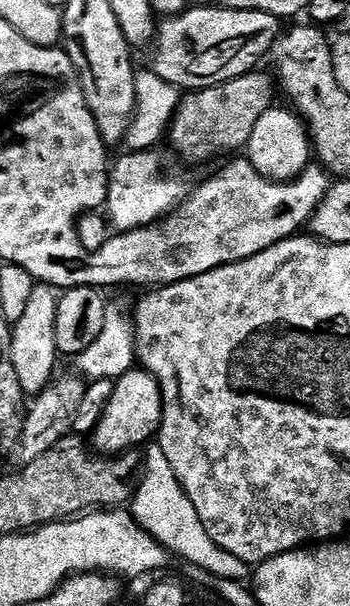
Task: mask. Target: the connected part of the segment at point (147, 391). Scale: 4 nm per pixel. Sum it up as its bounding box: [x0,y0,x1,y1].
[93,368,163,456]

